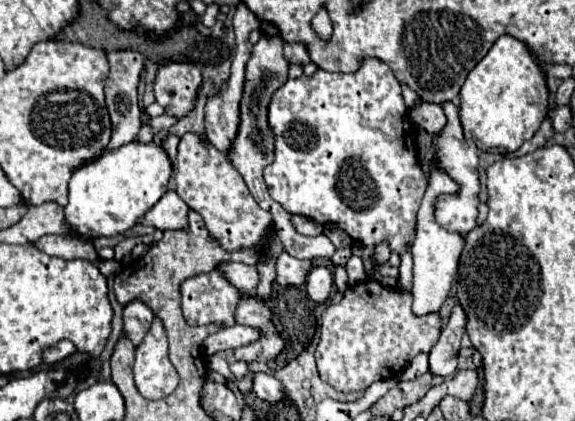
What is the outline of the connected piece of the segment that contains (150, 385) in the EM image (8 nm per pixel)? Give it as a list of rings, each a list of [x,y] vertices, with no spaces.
[[[159,318],[153,320],[143,342],[137,346],[133,372],[137,390],[149,400],[161,400],[169,396],[179,384],[177,370],[167,356],[167,334]]]

